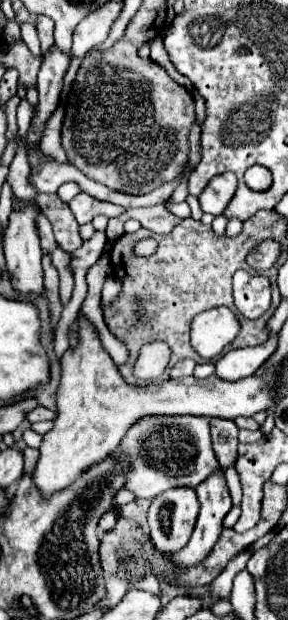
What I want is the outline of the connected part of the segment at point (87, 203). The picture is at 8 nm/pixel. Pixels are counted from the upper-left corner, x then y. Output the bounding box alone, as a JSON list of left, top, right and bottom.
[69,193,125,225]

